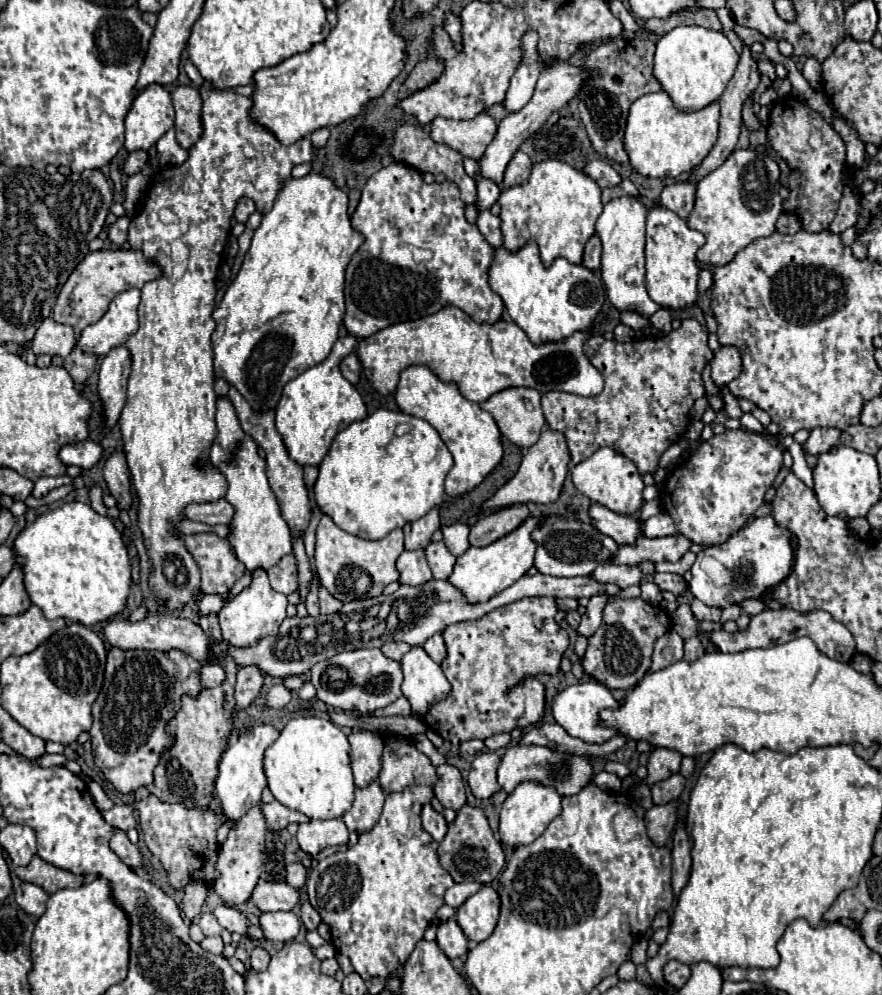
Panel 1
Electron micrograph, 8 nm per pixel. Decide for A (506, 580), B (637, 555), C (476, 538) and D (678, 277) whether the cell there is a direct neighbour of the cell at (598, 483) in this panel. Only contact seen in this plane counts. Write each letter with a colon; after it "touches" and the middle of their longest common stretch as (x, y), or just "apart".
A: apart
B: apart
C: apart
D: apart

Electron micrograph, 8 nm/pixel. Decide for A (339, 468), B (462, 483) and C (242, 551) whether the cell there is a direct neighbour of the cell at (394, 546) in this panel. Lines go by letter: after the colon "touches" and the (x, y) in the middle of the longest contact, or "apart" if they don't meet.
A: touches (357, 535)
B: apart
C: apart

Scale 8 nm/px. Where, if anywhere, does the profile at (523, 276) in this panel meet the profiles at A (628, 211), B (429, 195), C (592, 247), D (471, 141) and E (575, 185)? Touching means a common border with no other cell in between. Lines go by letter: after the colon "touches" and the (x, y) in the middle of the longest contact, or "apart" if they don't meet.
A: touches (604, 287)
B: touches (489, 265)
C: touches (590, 269)
D: apart
E: touches (537, 247)

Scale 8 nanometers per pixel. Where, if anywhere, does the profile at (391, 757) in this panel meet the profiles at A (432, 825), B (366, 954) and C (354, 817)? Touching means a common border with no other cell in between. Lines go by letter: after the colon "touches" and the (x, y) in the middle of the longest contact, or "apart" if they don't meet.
A: apart
B: touches (407, 787)
C: touches (381, 787)

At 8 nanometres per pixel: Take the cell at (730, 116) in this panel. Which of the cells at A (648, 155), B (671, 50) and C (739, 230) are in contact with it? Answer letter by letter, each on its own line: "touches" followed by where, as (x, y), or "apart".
A: touches (716, 137)
B: touches (730, 79)
C: touches (716, 167)

